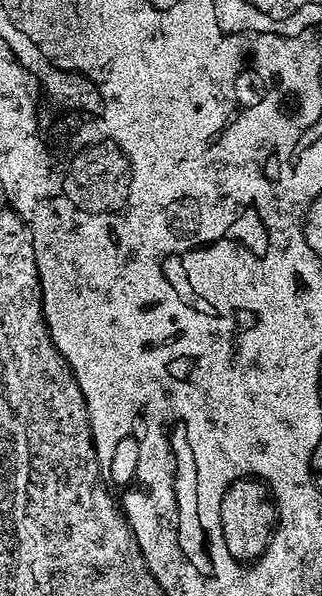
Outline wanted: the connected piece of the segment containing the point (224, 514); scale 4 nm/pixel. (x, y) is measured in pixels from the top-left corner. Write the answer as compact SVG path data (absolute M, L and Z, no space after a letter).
M258 474L231 476L231 480L223 484L223 492L219 492L219 512L215 512L215 516L219 516L219 540L223 540L223 548L227 548L227 556L231 556L231 564L235 564L239 572L259 568L259 564L267 560L279 528L283 528L283 508L279 508L275 484L271 484L267 476Z

